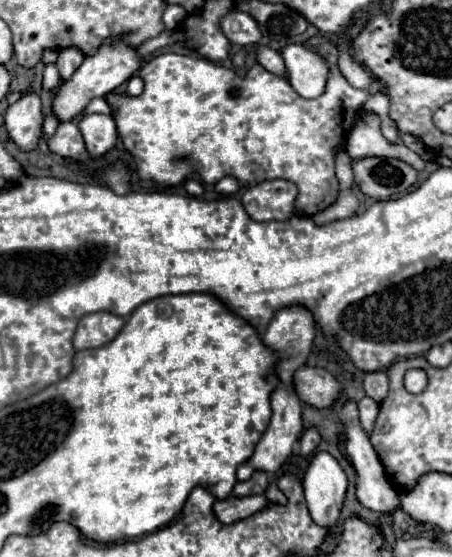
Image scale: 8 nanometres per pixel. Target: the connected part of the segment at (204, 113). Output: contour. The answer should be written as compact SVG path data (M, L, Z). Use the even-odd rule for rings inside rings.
M321 34L305 40L303 46L319 54L329 64L329 78L323 94L315 100L307 100L307 106L295 94L285 74L273 76L259 64L253 64L253 68L241 78L231 68L225 68L221 64L213 66L211 60L191 58L187 54L169 52L145 62L139 68L139 76L145 82L145 90L141 96L105 96L109 106L113 108L113 118L117 122L123 144L135 156L137 174L143 180L155 180L167 186L177 186L193 174L197 174L205 184L215 184L225 176L235 176L243 188L255 186L265 180L283 178L295 182L295 186L299 188L299 194L295 198L295 216L315 216L331 206L341 190L335 176L335 156L347 144L347 130L351 130L351 126L355 124L359 110L365 110L367 100L375 94L381 94L385 86L375 76L371 76L369 88L361 90L351 86L337 66L337 46L333 46ZM233 88L239 90L237 96L231 94Z

